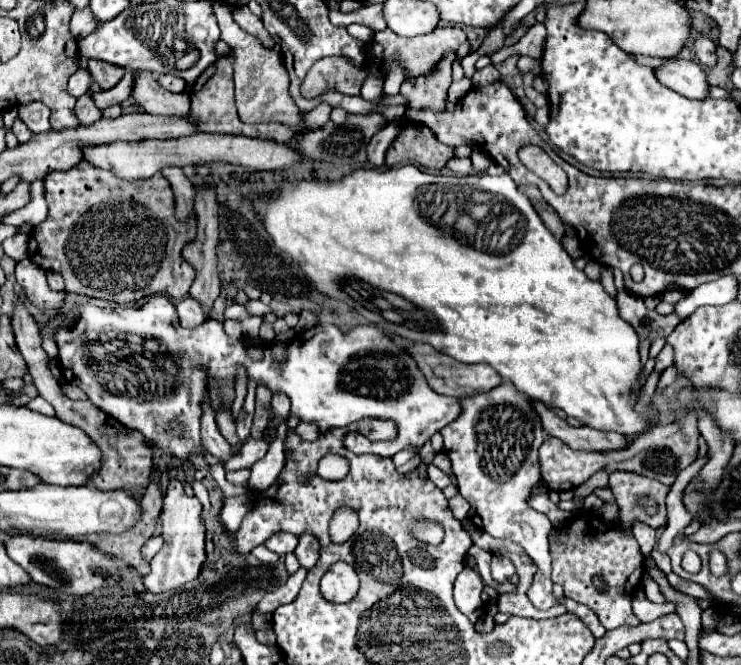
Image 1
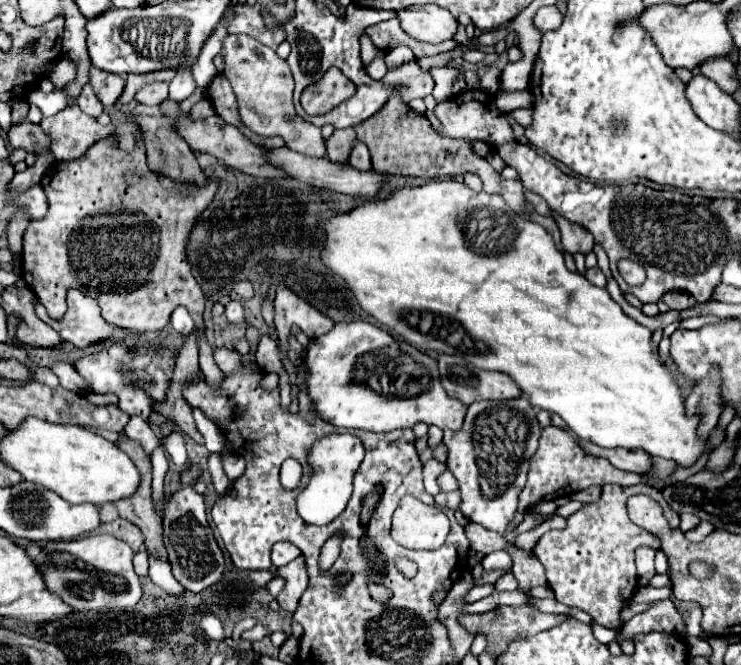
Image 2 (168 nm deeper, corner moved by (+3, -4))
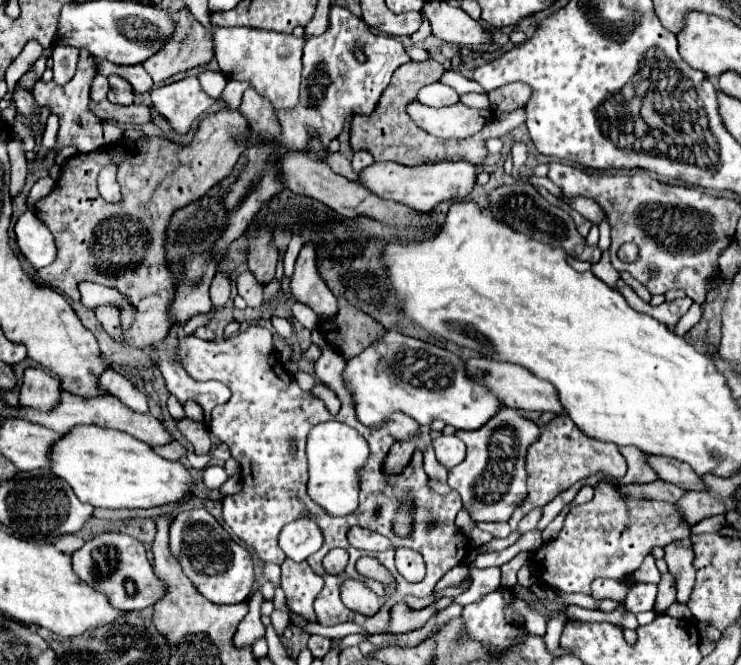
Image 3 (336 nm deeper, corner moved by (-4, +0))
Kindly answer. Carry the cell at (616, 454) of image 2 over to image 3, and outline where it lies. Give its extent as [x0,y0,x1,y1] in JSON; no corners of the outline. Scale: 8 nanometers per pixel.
[647,454,703,490]

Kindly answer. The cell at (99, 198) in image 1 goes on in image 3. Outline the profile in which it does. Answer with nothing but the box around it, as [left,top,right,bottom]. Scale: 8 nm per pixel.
[35,108,249,348]

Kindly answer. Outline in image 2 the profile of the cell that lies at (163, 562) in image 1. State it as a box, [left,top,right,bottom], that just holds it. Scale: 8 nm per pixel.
[164,486,226,594]

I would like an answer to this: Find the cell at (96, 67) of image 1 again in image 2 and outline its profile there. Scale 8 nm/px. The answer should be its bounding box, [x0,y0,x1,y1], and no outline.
[90,68,124,108]

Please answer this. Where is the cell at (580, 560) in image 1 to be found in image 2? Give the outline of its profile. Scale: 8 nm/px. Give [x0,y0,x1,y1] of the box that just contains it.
[534,484,680,628]

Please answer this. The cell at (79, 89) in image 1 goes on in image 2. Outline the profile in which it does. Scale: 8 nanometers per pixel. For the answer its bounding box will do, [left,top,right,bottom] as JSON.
[28,90,68,116]

